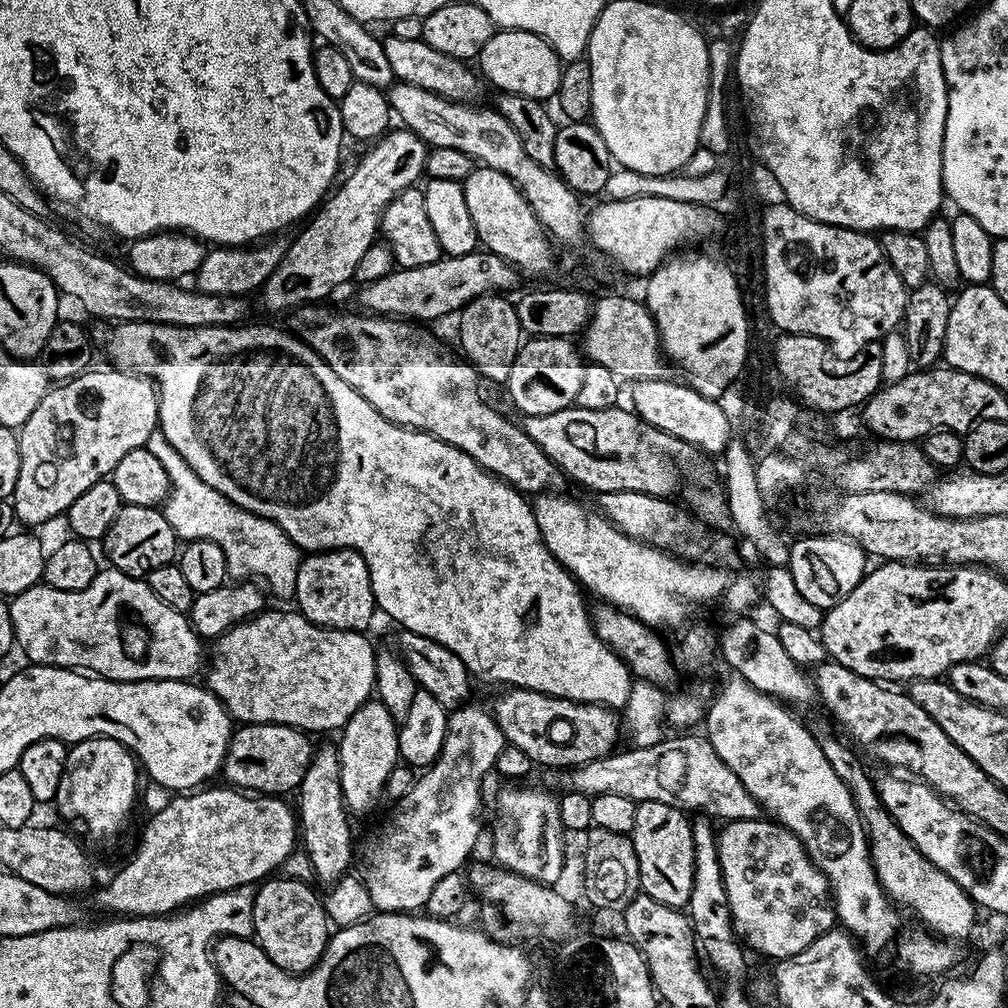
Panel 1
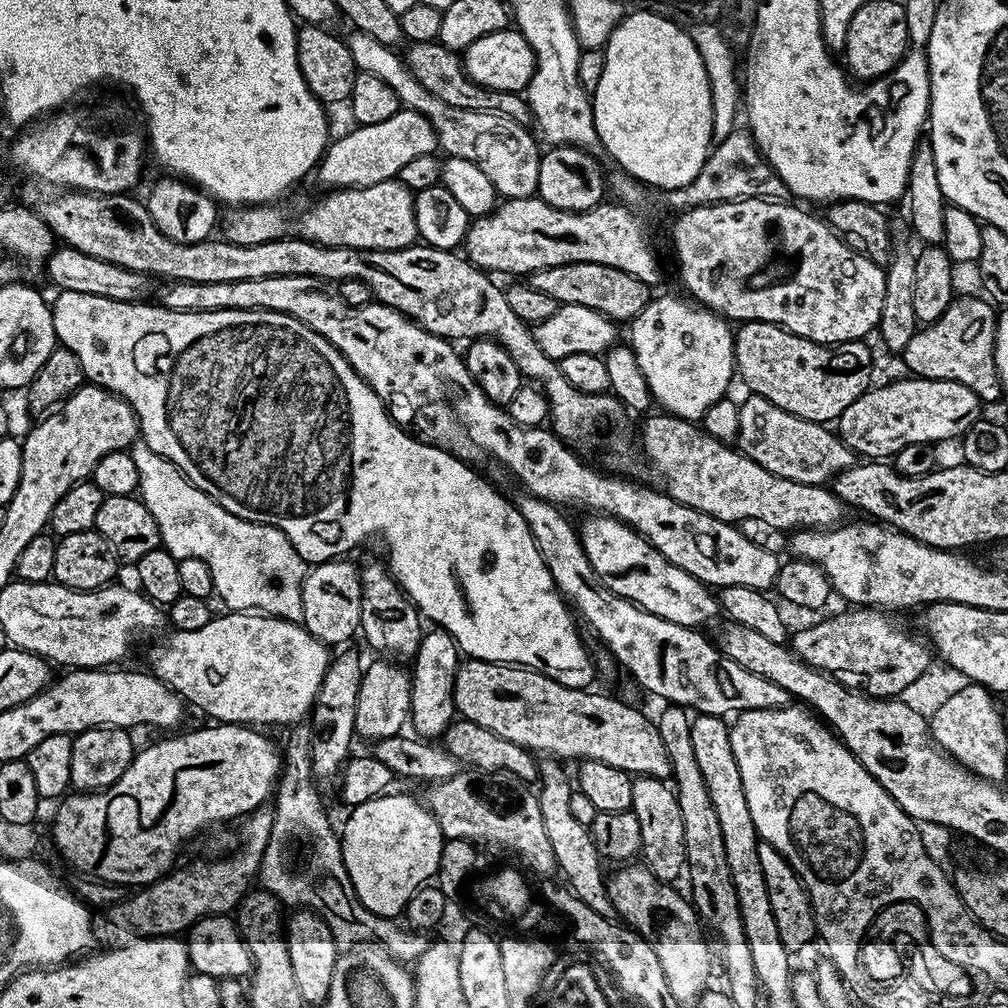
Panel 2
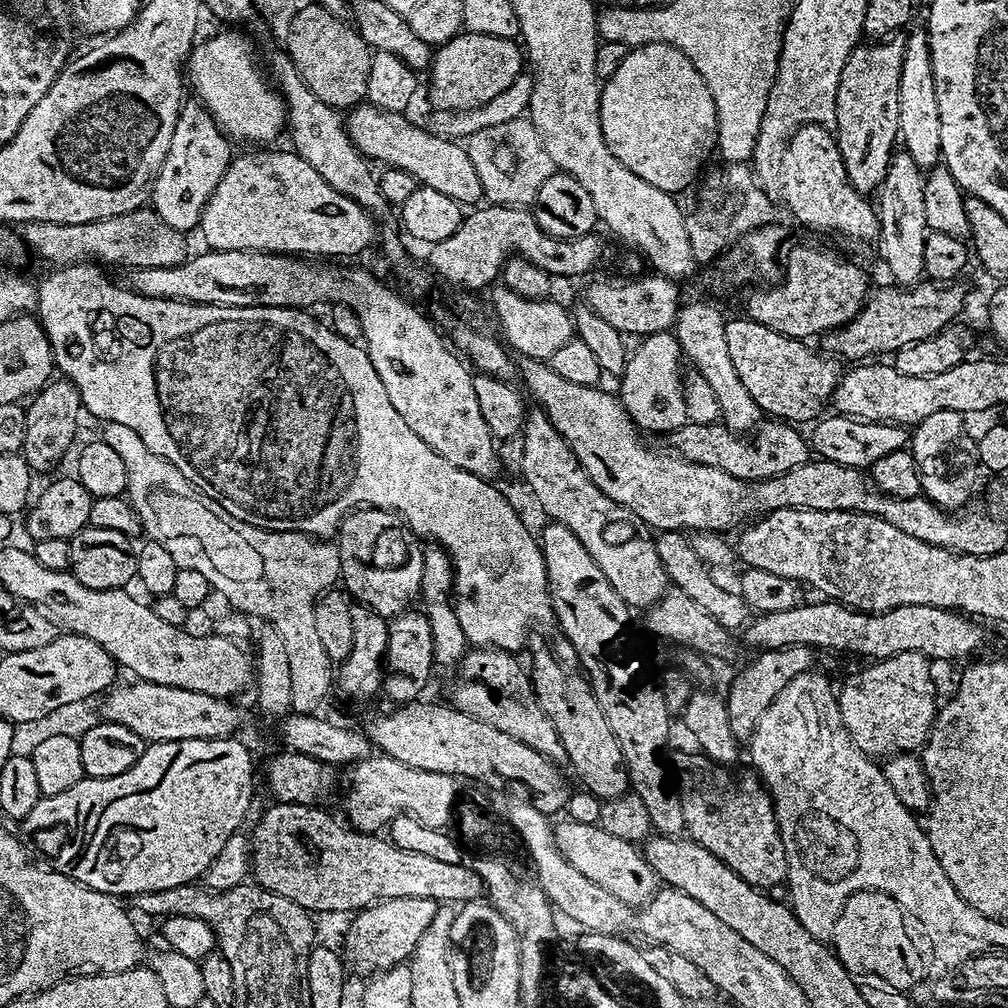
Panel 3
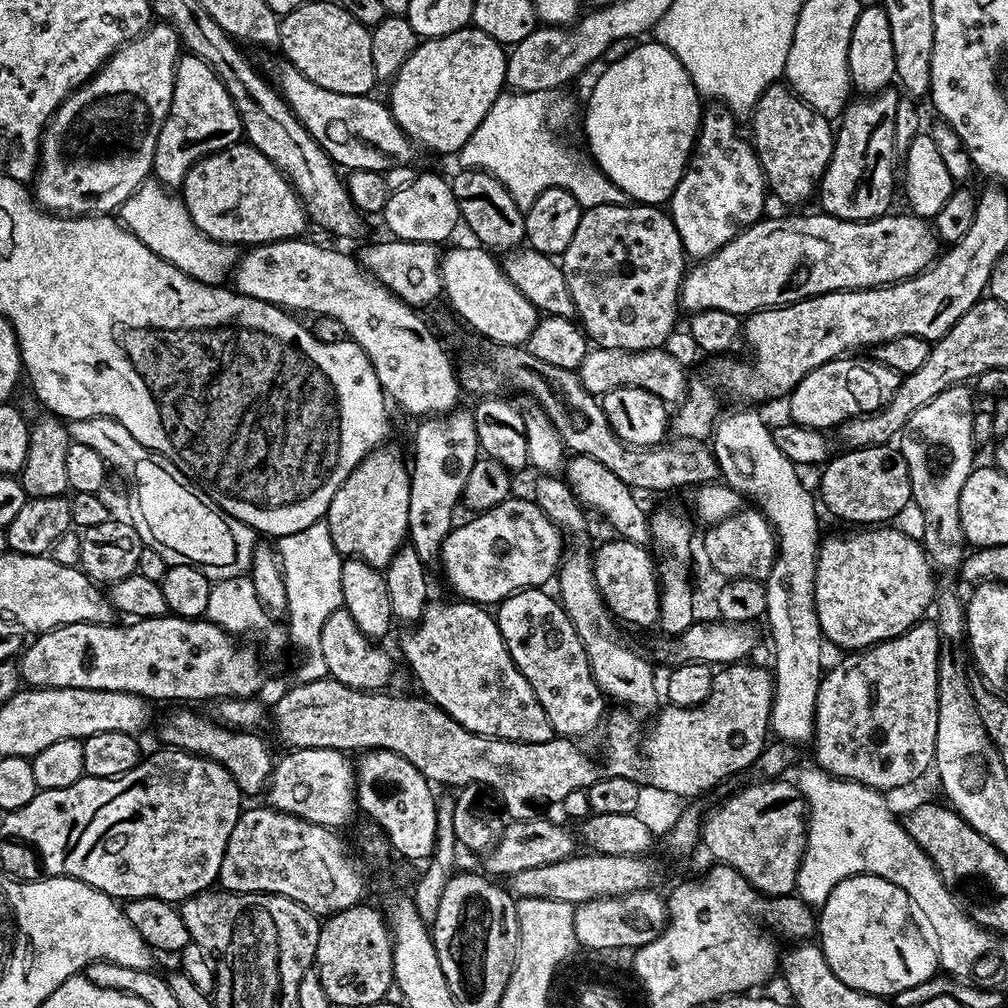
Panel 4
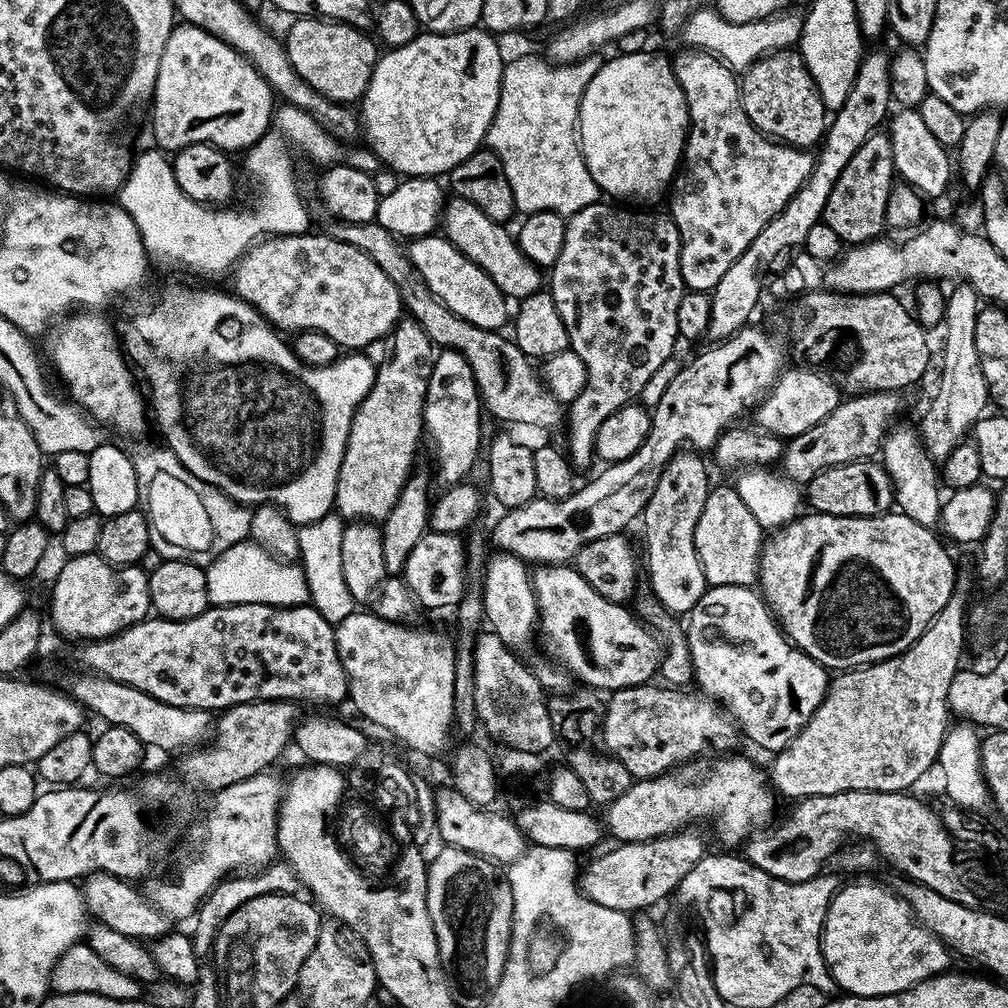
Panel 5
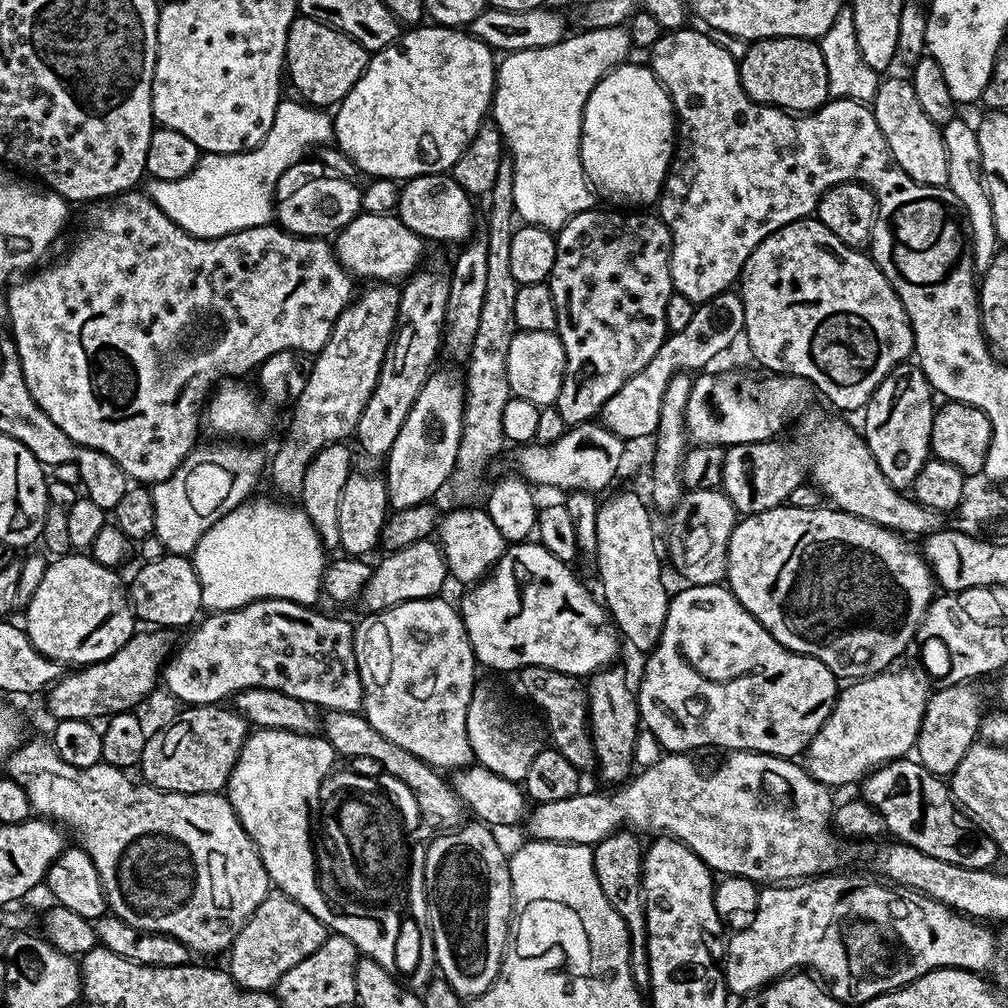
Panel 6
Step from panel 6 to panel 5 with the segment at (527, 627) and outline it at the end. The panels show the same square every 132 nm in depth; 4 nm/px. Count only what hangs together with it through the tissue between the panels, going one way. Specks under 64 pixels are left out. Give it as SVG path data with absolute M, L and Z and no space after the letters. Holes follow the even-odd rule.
M541 564L531 569L530 575L540 615L538 632L541 637L544 635L544 648L559 667L567 670L575 679L577 676L581 685L593 690L633 688L649 683L659 673L662 655L660 641L625 605L602 598L602 594L590 586L590 582L586 582L586 578L582 578L575 567L568 564Z

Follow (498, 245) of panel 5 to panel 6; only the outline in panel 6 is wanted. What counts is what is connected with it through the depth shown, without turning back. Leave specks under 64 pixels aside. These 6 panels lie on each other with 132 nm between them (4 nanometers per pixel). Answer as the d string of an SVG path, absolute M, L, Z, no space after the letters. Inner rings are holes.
M435 172L403 181L396 198L394 212L401 222L408 226L414 234L420 236L424 242L445 240L448 244L457 243L456 245L459 245L467 241L474 232L472 204L474 204L473 197L469 196L466 190L462 190L462 186L458 186L453 176Z

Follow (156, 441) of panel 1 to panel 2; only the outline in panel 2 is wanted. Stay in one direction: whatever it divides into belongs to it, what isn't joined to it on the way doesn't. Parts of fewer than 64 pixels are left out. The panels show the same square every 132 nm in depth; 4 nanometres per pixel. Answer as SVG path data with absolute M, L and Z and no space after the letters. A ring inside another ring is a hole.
M136 442L130 448L134 458L134 466L138 466L139 499L154 514L154 522L158 522L160 543L175 560L198 558L210 566L210 574L214 578L214 592L224 599L224 608L234 612L262 612L277 616L283 620L303 621L302 586L306 575L306 561L294 550L294 546L278 530L269 524L255 524L249 520L230 514L222 506L218 506L202 490L198 490L175 468L162 454L154 454L150 446Z

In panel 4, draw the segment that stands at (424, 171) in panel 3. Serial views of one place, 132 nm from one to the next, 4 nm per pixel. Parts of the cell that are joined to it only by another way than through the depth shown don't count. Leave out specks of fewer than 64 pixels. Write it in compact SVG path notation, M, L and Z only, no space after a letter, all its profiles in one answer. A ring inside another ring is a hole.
M284 62L281 65L274 79L275 87L288 103L289 110L316 139L318 146L326 150L333 164L344 170L387 173L388 168L411 162L414 145L398 126L391 108L383 99L372 100L371 95L334 94L334 90L314 86L314 82L310 82L310 78L306 78L306 74L302 74L293 64Z

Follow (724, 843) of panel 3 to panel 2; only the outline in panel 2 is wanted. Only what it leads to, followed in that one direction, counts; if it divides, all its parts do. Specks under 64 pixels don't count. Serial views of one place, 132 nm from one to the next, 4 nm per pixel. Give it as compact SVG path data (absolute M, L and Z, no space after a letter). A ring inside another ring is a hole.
M471 658L461 663L452 680L452 697L457 713L463 719L482 726L482 730L490 730L498 734L498 738L506 738L506 742L514 742L533 754L553 757L560 762L593 760L629 774L655 776L658 780L667 781L672 775L672 763L666 754L666 746L662 746L662 734L657 721L639 712L632 704L623 704L612 696L592 691L562 686L554 678L535 672L532 668Z

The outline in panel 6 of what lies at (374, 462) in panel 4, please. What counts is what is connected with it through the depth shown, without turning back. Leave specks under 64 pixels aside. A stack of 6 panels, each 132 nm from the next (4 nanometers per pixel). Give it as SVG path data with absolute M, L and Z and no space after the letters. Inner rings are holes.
M432 268L425 272L417 270L403 281L396 331L388 343L388 353L374 394L370 394L370 402L366 402L366 410L362 410L362 418L354 433L354 440L368 456L387 457L394 446L394 438L398 438L398 430L402 430L402 422L406 422L406 414L410 414L410 406L414 406L414 398L418 398L422 386L437 367L436 355L442 352L444 339L448 282L445 273L443 276Z

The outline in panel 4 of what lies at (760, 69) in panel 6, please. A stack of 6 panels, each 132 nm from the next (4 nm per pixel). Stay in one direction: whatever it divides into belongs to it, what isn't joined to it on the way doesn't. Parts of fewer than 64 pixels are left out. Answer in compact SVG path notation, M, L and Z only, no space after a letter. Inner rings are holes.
M787 83L771 84L758 98L750 113L750 139L764 171L769 193L784 204L813 199L832 157L834 128L822 114L800 99Z

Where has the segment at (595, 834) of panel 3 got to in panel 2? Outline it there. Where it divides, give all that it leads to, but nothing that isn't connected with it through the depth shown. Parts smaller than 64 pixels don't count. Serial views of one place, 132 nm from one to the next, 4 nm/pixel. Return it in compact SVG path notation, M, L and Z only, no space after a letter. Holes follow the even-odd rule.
M628 862L617 868L620 869L606 880L615 915L628 928L641 934L653 948L673 1001L677 1005L691 1005L709 987L712 964L714 968L714 956L708 953L708 946L700 934L702 926L695 908L687 895L679 896L671 883L660 881L643 863Z

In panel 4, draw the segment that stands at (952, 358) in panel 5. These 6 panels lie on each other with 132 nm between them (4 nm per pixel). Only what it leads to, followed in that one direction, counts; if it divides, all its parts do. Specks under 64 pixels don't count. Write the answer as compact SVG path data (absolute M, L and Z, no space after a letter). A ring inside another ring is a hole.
M964 384L956 385L936 395L911 415L898 438L911 478L912 500L923 518L920 541L933 567L940 572L959 569L966 555L958 500L976 464L976 449L972 445L976 406L967 388Z

